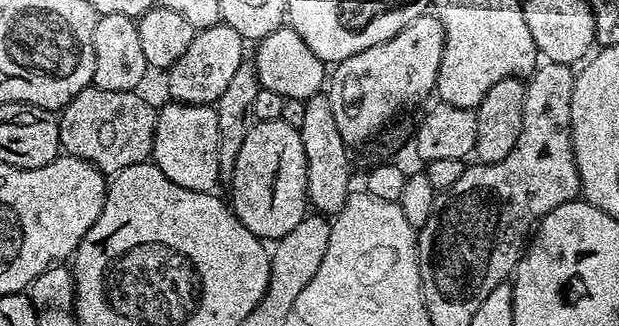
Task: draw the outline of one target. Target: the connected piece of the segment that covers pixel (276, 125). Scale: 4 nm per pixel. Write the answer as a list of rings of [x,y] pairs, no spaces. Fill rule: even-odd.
[[[281,118],[260,120],[248,127],[245,140],[241,142],[241,150],[237,153],[235,173],[229,177],[229,184],[231,184],[229,203],[235,217],[245,226],[245,230],[249,230],[264,242],[274,242],[289,234],[293,226],[297,226],[297,222],[301,222],[303,217],[308,215],[306,165],[305,150],[301,146],[299,130],[289,122]]]

